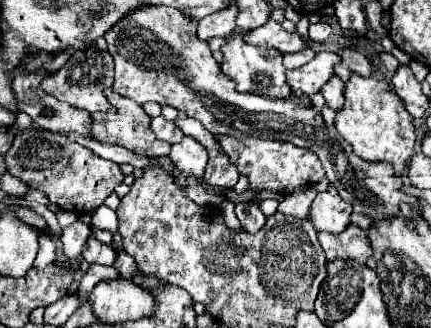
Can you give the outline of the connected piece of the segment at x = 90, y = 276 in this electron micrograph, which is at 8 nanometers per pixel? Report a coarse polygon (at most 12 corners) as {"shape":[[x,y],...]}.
{"shape":[[89,266],[79,290],[89,294],[101,280],[117,278],[113,266]]}

